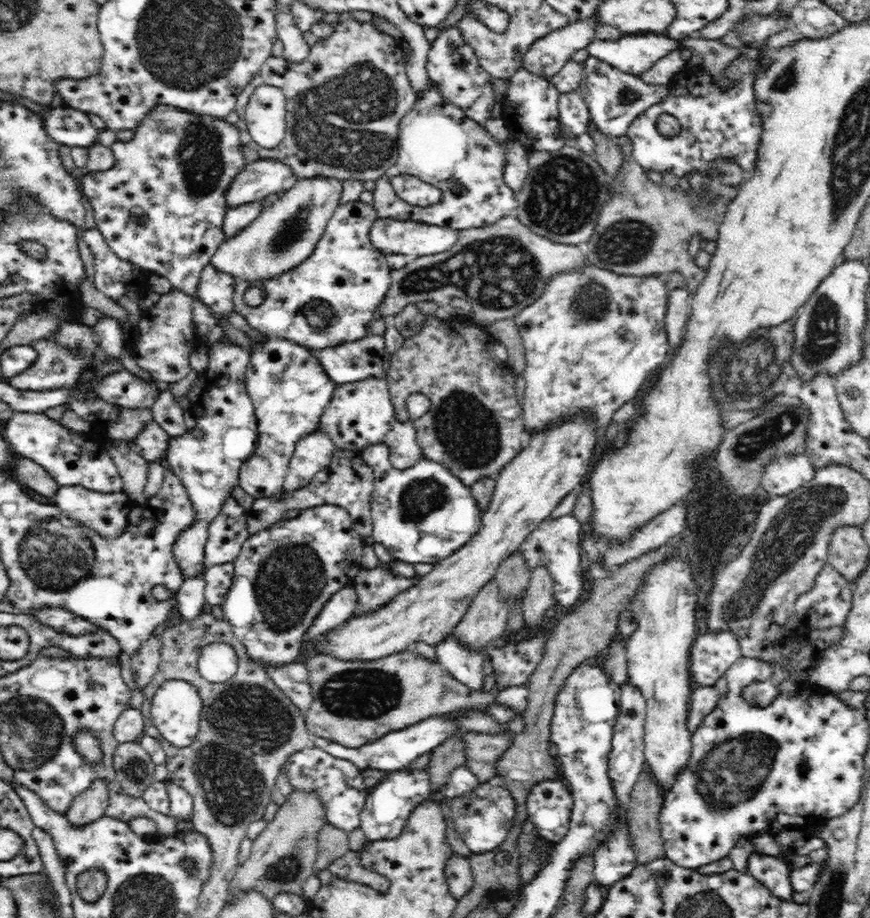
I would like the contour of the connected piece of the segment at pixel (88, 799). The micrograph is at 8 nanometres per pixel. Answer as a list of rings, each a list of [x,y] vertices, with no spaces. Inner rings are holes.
[[[94,782],[86,792],[82,792],[64,815],[70,825],[82,827],[103,818],[109,801],[109,786],[105,782]]]

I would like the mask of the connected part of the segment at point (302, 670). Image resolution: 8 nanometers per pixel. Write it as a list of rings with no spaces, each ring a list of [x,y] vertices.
[[[294,661],[288,665],[264,665],[266,674],[283,690],[283,694],[295,702],[300,712],[306,712],[312,704],[308,669],[302,661]]]

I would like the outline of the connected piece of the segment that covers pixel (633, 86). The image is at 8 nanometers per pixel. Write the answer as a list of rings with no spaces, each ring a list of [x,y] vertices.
[[[588,57],[584,64],[584,80],[582,97],[588,107],[589,123],[594,123],[596,129],[604,137],[616,140],[627,134],[628,127],[647,108],[658,104],[670,93],[670,86],[648,85],[635,75],[620,71],[596,57]]]

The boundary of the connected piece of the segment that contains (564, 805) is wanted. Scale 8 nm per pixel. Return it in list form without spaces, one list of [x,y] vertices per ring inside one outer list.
[[[561,779],[537,783],[527,796],[527,815],[542,840],[556,843],[568,833],[573,797]]]

